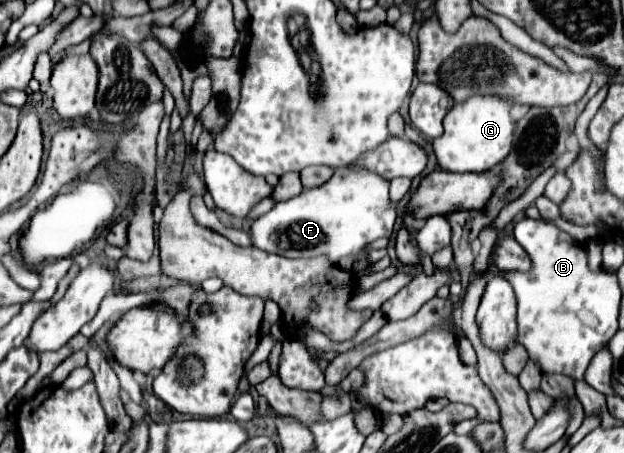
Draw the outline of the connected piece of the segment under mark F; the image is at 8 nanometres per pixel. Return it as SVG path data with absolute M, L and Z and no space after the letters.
M335 169L335 175L321 187L307 189L293 199L277 203L269 213L253 221L251 243L257 249L283 257L325 255L333 263L341 257L355 257L357 247L379 237L389 237L395 223L395 203L389 201L389 181L369 171Z

